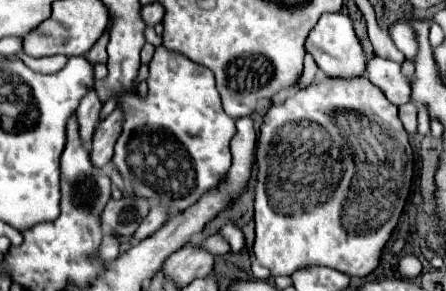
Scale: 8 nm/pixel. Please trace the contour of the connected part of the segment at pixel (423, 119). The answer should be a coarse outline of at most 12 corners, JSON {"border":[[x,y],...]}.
{"border":[[418,105],[418,133],[430,131],[428,107]]}

